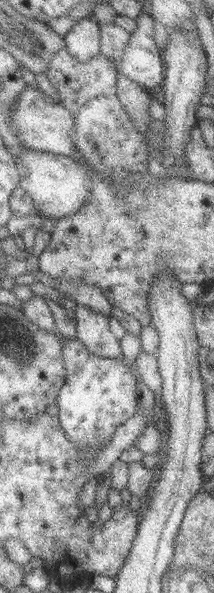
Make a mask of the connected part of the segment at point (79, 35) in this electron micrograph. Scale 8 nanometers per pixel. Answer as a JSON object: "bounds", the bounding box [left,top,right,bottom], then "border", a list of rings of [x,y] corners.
{"bounds":[66,16,101,60],"border":[[[90,16],[78,20],[78,24],[66,34],[67,45],[76,59],[92,60],[101,53],[101,31],[99,23]]]}

